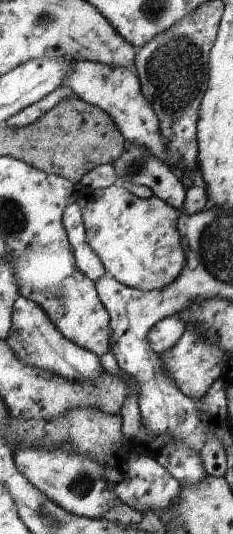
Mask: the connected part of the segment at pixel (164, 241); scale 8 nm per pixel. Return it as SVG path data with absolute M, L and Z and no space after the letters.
M123 184L89 189L78 205L91 248L102 260L107 274L125 286L145 291L163 288L176 278L186 259L178 232L178 210L155 195L142 199Z

